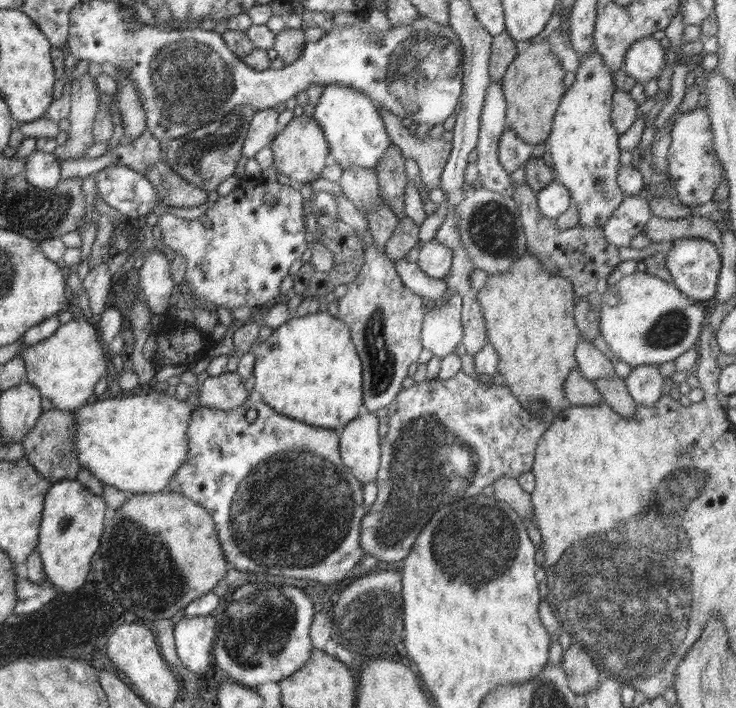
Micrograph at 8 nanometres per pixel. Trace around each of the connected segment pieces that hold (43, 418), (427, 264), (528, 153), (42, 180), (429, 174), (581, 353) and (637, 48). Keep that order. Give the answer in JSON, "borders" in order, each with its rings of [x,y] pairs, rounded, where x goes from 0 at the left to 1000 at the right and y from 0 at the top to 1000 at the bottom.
{"borders":[[[[71,575],[54,585],[49,602],[29,621],[33,630],[33,647],[71,685],[84,677],[101,679],[111,662],[103,647],[102,620],[103,590],[101,590],[101,583]]],[[[590,338],[571,345],[572,349],[567,350],[569,353],[568,376],[582,390],[602,394],[613,381],[614,353]]],[[[688,177],[677,205],[677,223],[688,243],[696,244],[704,237],[712,237],[715,227],[723,222],[727,205],[712,201]]],[[[46,210],[34,222],[33,251],[53,268],[69,268],[79,263],[83,253],[80,225],[73,216],[61,216]]],[[[511,148],[531,201],[545,212],[549,223],[560,223],[567,229],[576,264],[582,270],[596,264],[598,247],[613,213],[613,201],[583,192],[565,195],[546,177],[542,164]]],[[[791,475],[784,483],[781,507],[785,513],[787,524],[803,538],[817,534],[837,532],[832,510],[815,494],[803,487],[802,482]]],[[[887,51],[871,54],[851,73],[846,99],[872,119],[878,119],[885,110],[894,113],[899,99],[908,93],[905,76]]]]}

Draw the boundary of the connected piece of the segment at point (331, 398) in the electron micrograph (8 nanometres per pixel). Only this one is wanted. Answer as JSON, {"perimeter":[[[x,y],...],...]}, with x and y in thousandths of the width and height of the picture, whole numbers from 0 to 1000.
{"perimeter":[[[444,439],[399,446],[374,463],[365,479],[355,483],[346,496],[345,549],[353,565],[390,590],[462,609],[486,589],[489,573],[493,572],[492,516],[469,455]]]}

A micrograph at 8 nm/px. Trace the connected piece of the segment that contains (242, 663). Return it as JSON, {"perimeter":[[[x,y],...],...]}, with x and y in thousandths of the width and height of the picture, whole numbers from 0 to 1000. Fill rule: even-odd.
{"perimeter":[[[336,823],[315,839],[287,924],[299,945],[327,968],[346,972],[361,963],[379,965],[409,946],[420,932],[427,917],[420,897],[427,869],[421,845],[408,831]]]}

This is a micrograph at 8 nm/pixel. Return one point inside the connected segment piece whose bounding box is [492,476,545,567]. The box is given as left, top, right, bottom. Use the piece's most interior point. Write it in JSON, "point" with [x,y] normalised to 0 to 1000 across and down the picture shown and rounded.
{"point":[689,692]}

